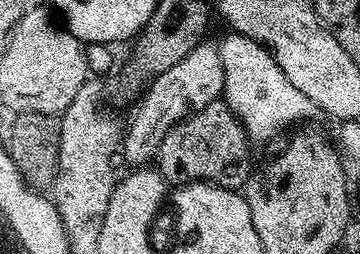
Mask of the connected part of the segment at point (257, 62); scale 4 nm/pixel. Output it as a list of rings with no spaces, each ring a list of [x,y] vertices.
[[[229,31],[227,35],[218,40],[224,71],[222,99],[239,118],[249,141],[272,140],[279,132],[287,133],[293,126],[311,121],[308,119],[311,118],[312,112],[314,113],[314,106],[310,98],[306,98],[306,94],[302,94],[302,90],[298,90],[286,78],[286,74],[282,74],[272,53],[263,44],[242,34]]]

